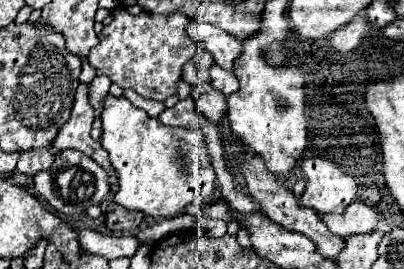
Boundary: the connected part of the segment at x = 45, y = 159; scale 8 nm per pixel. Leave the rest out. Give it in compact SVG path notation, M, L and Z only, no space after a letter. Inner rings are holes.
M53 143L47 145L47 149L29 149L27 153L19 155L17 171L25 173L25 175L35 175L37 171L49 169L53 163L53 157L55 157Z

